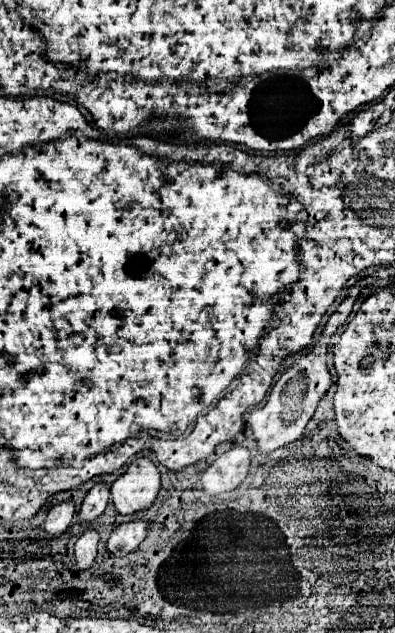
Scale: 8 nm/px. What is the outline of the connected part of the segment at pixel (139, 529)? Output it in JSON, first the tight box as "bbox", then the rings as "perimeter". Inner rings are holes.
{"bbox":[106,520,150,556],"perimeter":[[[146,520],[124,522],[120,524],[106,542],[106,550],[112,556],[126,556],[138,548],[138,544],[146,538],[150,524]]]}

